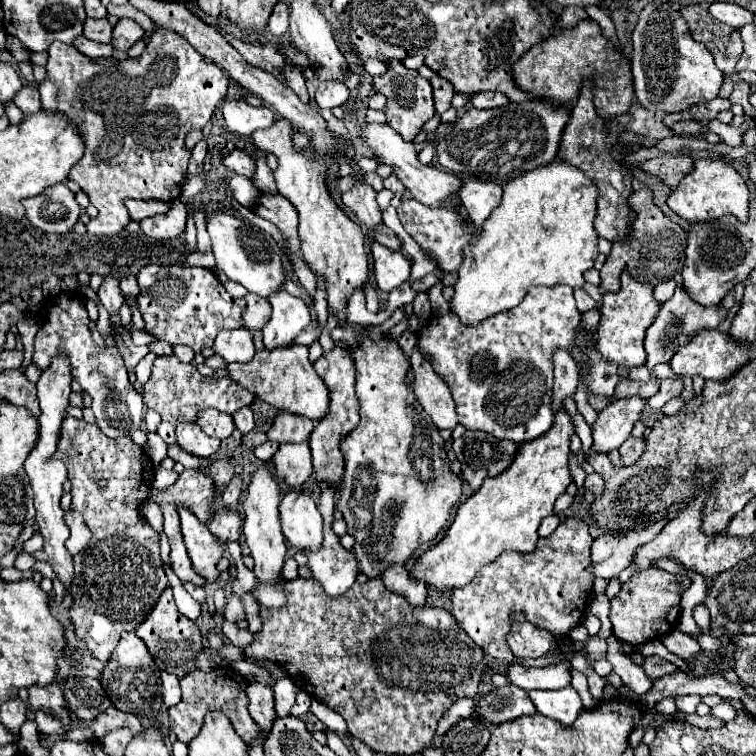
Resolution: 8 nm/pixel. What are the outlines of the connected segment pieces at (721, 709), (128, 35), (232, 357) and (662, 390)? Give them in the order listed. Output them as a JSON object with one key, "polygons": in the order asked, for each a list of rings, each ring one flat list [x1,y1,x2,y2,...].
{"polygons":[[[723,699,717,707,711,709,711,715,719,717,719,719,723,719,723,721,731,721,733,717,737,717,737,711,735,711,735,707,729,703,729,699]],[[123,17,113,27,113,41,111,41,111,45,117,47,119,51,127,51,135,41,143,39,143,35,145,35,145,31,143,31,143,27,137,21,133,21,129,17]],[[223,329,217,337,215,337,215,347,213,347,215,353,219,353,225,363,245,363,253,357,255,353,255,345,253,345,253,337,247,329,233,329,233,331,227,331]],[[661,379,661,385,659,385,659,391,647,401,647,405,651,409,661,409,669,399,681,395,683,391,683,383,679,379]]]}

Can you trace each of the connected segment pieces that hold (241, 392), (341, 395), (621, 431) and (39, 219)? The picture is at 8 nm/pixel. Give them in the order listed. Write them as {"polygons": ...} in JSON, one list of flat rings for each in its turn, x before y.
{"polygons":[[[177,355,157,357,153,363,153,371,149,381,145,383,143,401,149,409,157,411,163,421,177,425,179,421,197,421,197,415,205,409,219,409,223,413,233,415,241,407,251,405,255,399,253,393,249,393,245,387,235,383,231,377,203,377,191,363,181,363]],[[339,341,333,351,323,353,323,357,313,363,313,367,329,389,329,413,325,413,325,419,319,419,319,423,315,425,315,429,309,437,309,445,311,445,311,453,313,453,315,481,321,485,325,481,325,473,343,473,345,471,345,461,343,461,339,443,341,443,343,435,347,433,345,425,353,423,353,427,355,427,355,423,359,423,359,403,355,397,355,365,353,365,349,349,343,341]],[[629,397,609,403,603,411,599,411,597,421,591,425,593,453,609,453,621,447,623,441,631,435,631,429,639,419,643,407,645,407,645,399]],[[65,183,47,187,41,195,23,199,27,219,41,231,67,233,79,219,79,205]]]}

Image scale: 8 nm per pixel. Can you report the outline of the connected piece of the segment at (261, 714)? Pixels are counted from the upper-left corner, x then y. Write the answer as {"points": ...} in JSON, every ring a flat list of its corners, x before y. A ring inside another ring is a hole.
{"points":[[251,683,247,689,249,697,249,713,253,721,263,729,263,737,269,733,273,719,277,717,275,705,273,705,273,689,271,685,261,685,261,683]]}

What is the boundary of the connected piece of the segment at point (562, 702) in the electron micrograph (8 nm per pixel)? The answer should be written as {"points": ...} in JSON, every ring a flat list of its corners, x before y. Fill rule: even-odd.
{"points":[[573,687,557,691,529,691,529,697,541,715,557,719,565,727,571,727,583,709,581,697]]}

